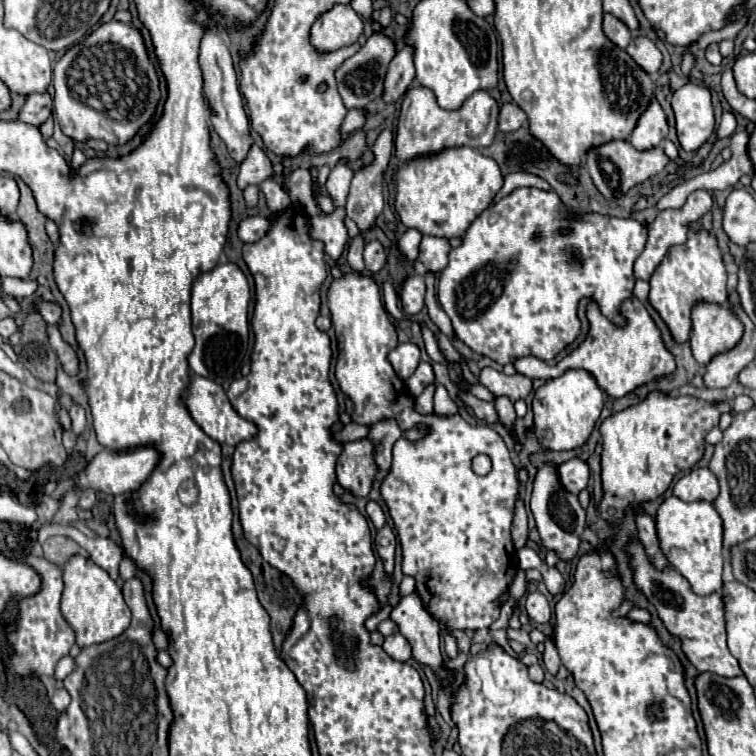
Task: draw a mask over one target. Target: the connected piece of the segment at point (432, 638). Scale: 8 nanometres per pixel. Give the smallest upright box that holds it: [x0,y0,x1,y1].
[391,592,455,688]

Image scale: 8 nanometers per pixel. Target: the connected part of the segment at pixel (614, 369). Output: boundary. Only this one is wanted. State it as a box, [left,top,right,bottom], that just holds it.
[513,298,675,398]

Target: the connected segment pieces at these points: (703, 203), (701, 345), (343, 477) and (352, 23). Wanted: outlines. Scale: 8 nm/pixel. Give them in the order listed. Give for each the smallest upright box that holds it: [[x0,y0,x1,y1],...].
[[635,190,713,280],[691,302,743,366],[337,438,377,496],[311,4,363,50]]

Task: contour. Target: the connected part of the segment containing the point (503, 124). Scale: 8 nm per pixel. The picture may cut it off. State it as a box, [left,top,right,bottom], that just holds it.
[499,102,527,132]

